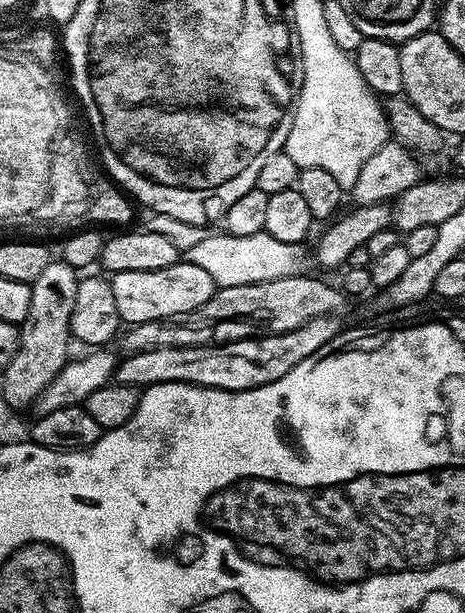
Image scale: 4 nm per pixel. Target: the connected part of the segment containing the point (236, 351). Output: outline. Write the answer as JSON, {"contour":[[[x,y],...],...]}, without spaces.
{"contour":[[[324,315],[278,335],[259,335],[233,339],[222,347],[160,347],[134,355],[125,355],[117,364],[116,382],[132,387],[146,388],[160,383],[193,383],[196,387],[214,387],[220,391],[246,391],[259,385],[279,381],[283,373],[291,373],[299,361],[307,361],[315,349],[323,349],[327,341],[340,335],[343,324],[337,315]]]}

